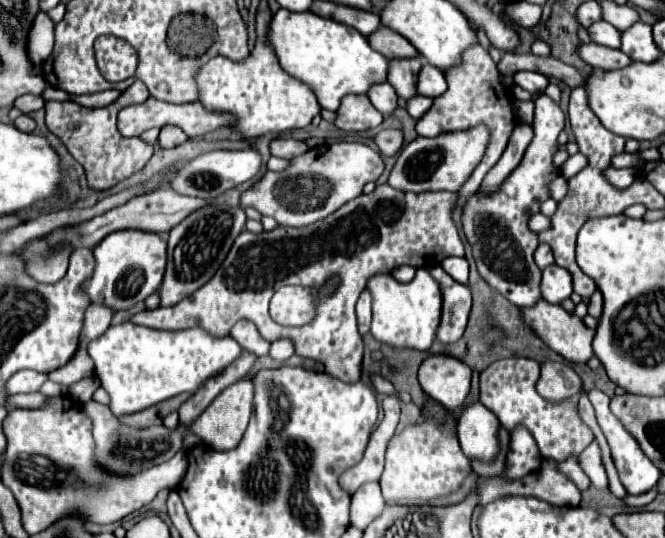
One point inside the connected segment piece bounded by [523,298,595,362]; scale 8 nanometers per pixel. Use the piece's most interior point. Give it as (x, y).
(565, 333)

